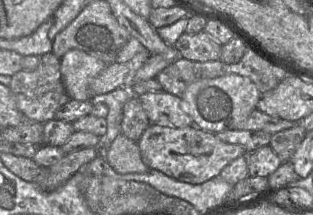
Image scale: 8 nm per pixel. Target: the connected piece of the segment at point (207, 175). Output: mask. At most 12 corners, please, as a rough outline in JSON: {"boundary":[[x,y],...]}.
{"boundary":[[151,123],[145,165],[201,184],[247,155],[197,126]]}

